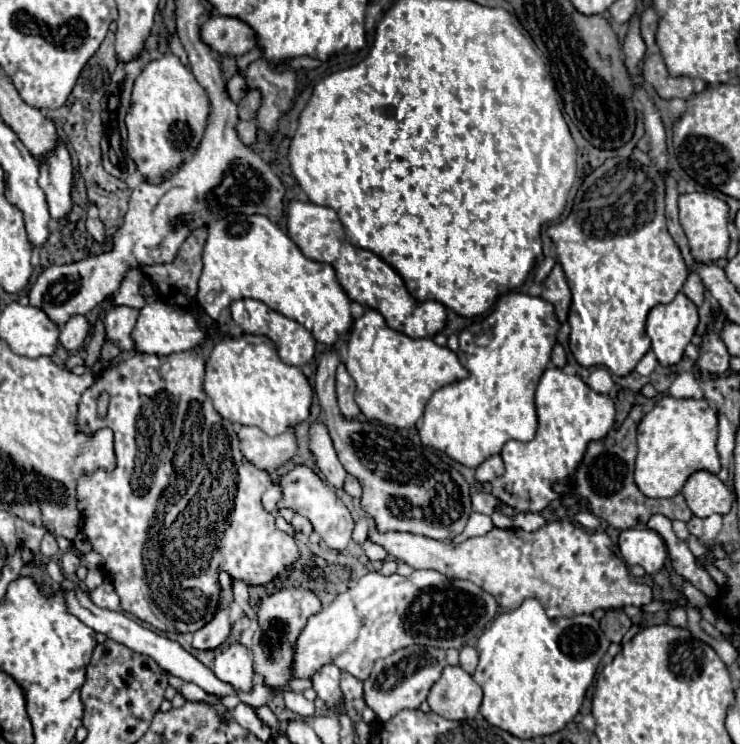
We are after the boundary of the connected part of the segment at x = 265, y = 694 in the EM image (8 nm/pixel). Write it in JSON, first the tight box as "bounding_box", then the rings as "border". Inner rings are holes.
{"bounding_box":[224,675,280,709],"border":[[[254,675],[254,691],[252,693],[240,693],[240,695],[230,695],[230,697],[224,697],[224,705],[228,705],[228,709],[232,709],[232,705],[236,705],[238,701],[240,703],[246,703],[250,707],[264,707],[268,705],[270,699],[274,699],[276,695],[280,693],[280,689],[274,689],[274,687],[268,687],[262,679],[262,675]]]}

